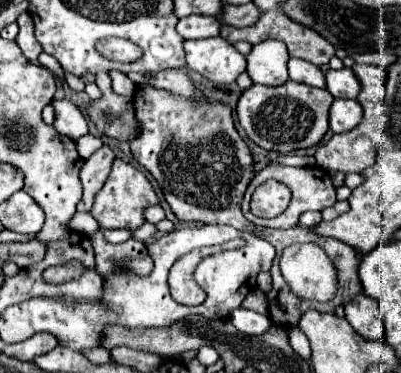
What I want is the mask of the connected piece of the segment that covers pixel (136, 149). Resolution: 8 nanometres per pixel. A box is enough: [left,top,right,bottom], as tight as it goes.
[130,85,362,325]

